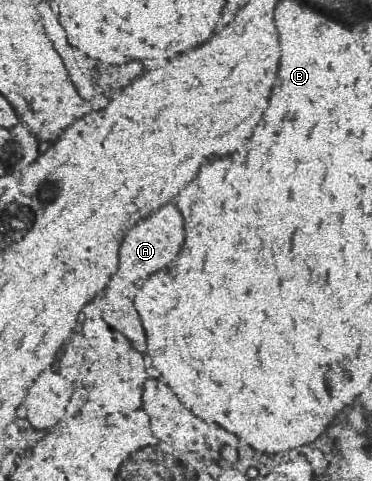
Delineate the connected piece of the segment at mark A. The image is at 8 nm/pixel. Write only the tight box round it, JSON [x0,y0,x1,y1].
[86,207,182,359]

